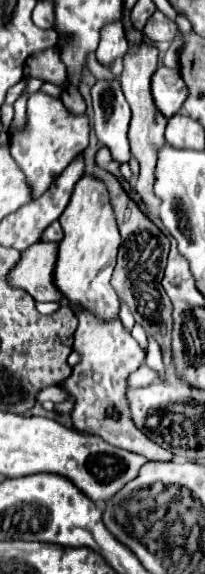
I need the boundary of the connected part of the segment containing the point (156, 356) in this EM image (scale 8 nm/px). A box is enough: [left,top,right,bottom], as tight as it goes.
[146,336,165,380]

